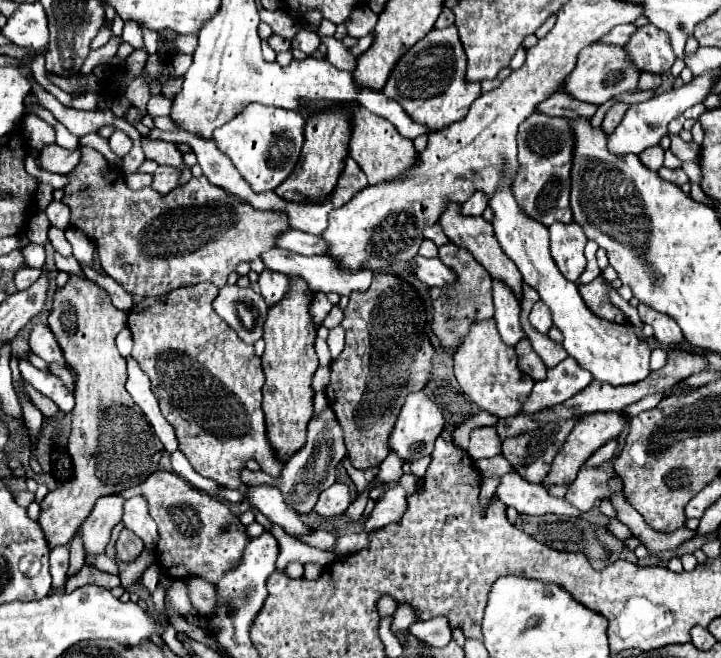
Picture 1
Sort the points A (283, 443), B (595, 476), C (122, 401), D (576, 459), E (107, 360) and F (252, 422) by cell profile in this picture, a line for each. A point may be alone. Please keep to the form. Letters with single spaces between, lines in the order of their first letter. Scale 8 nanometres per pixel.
A
B
C E
D
F

